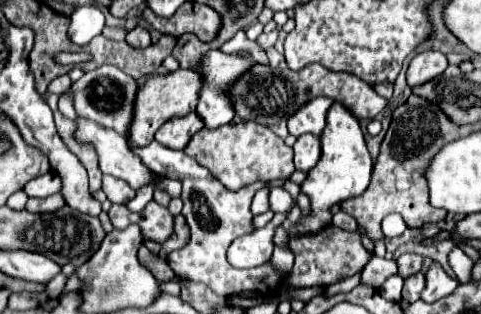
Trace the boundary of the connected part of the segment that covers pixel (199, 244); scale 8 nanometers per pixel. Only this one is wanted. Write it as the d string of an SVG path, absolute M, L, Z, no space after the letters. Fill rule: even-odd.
M151 142L149 146L135 148L133 152L153 172L165 174L167 178L179 180L183 184L183 192L181 192L181 198L185 202L183 216L187 218L187 224L191 228L191 240L185 248L175 250L167 256L171 270L179 278L185 278L189 282L201 282L219 296L233 296L239 292L249 292L249 294L257 294L263 298L279 296L277 288L281 284L281 274L271 266L271 262L261 264L257 268L249 268L249 270L233 268L227 262L229 244L235 238L239 238L243 234L251 234L251 230L255 230L253 214L251 214L249 206L251 206L251 198L257 190L269 188L267 182L255 182L251 186L241 188L239 192L231 192L219 180L215 180L207 168L203 168L195 160L191 160L183 150L171 150L167 146L161 146L159 142Z

